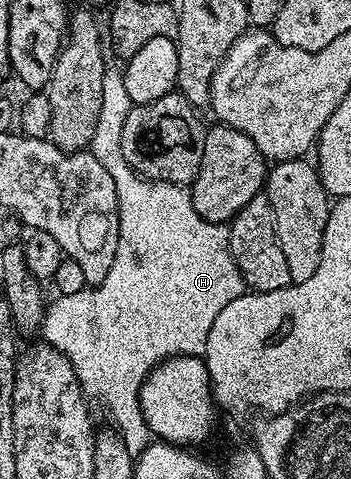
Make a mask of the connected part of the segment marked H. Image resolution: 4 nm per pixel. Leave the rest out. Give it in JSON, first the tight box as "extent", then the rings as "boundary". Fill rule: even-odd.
{"extent":[40,64,244,455],"boundary":[[[107,64],[104,68],[104,86],[101,89],[101,109],[100,118],[96,123],[95,135],[89,144],[89,153],[96,156],[96,160],[100,160],[100,164],[104,164],[104,168],[108,168],[108,176],[112,176],[112,184],[116,184],[116,200],[118,201],[118,243],[116,244],[116,256],[112,260],[112,268],[108,268],[108,276],[104,276],[104,280],[97,283],[93,288],[87,288],[80,292],[72,292],[71,294],[58,294],[55,302],[52,301],[47,305],[46,312],[40,327],[41,333],[46,333],[45,341],[56,347],[63,356],[70,361],[70,364],[78,382],[82,385],[82,393],[87,399],[99,402],[106,409],[106,414],[110,417],[113,429],[122,437],[124,444],[128,448],[128,452],[132,455],[139,455],[152,441],[152,435],[144,416],[140,412],[140,400],[138,393],[144,384],[144,380],[150,375],[158,363],[166,358],[175,358],[183,354],[184,356],[202,356],[206,352],[206,341],[208,340],[208,332],[212,332],[212,324],[216,321],[216,316],[220,316],[222,309],[228,304],[232,304],[232,300],[236,300],[244,292],[244,283],[240,272],[236,268],[236,264],[232,260],[232,252],[230,251],[230,232],[223,223],[209,222],[200,216],[200,212],[196,212],[196,208],[190,199],[190,191],[186,186],[177,186],[171,182],[151,182],[149,178],[144,178],[136,173],[128,164],[128,160],[124,160],[124,148],[122,147],[122,137],[124,136],[124,120],[128,116],[132,105],[128,96],[128,88],[124,88],[124,76],[119,67],[114,64]]]}

